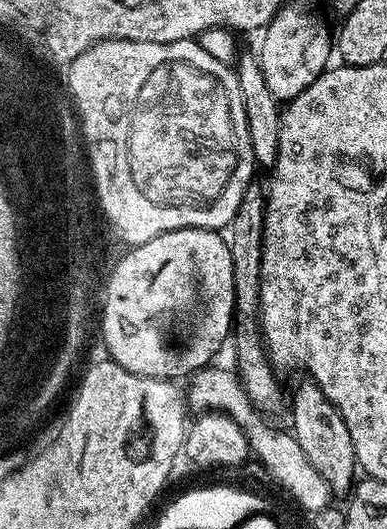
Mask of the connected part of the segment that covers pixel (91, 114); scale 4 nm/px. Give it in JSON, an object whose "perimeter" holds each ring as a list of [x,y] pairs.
{"perimeter":[[[191,39],[189,41],[177,41],[176,43],[140,43],[139,41],[101,41],[99,45],[93,45],[88,51],[84,51],[77,59],[70,62],[66,73],[66,85],[68,96],[77,112],[78,120],[80,122],[80,132],[86,150],[86,160],[88,162],[88,173],[92,178],[94,186],[94,196],[96,204],[100,210],[101,216],[127,241],[127,246],[133,247],[135,245],[143,245],[148,243],[148,239],[156,239],[156,235],[164,235],[168,231],[176,231],[177,229],[212,229],[215,231],[222,231],[229,226],[236,215],[237,208],[240,207],[240,201],[244,198],[245,188],[248,187],[250,181],[255,180],[256,162],[252,155],[252,143],[248,139],[248,123],[244,115],[244,103],[240,95],[240,83],[238,82],[237,72],[231,66],[220,63],[220,59],[212,59],[212,55],[208,55],[208,51],[204,51],[204,47],[200,47],[197,40]]]}

